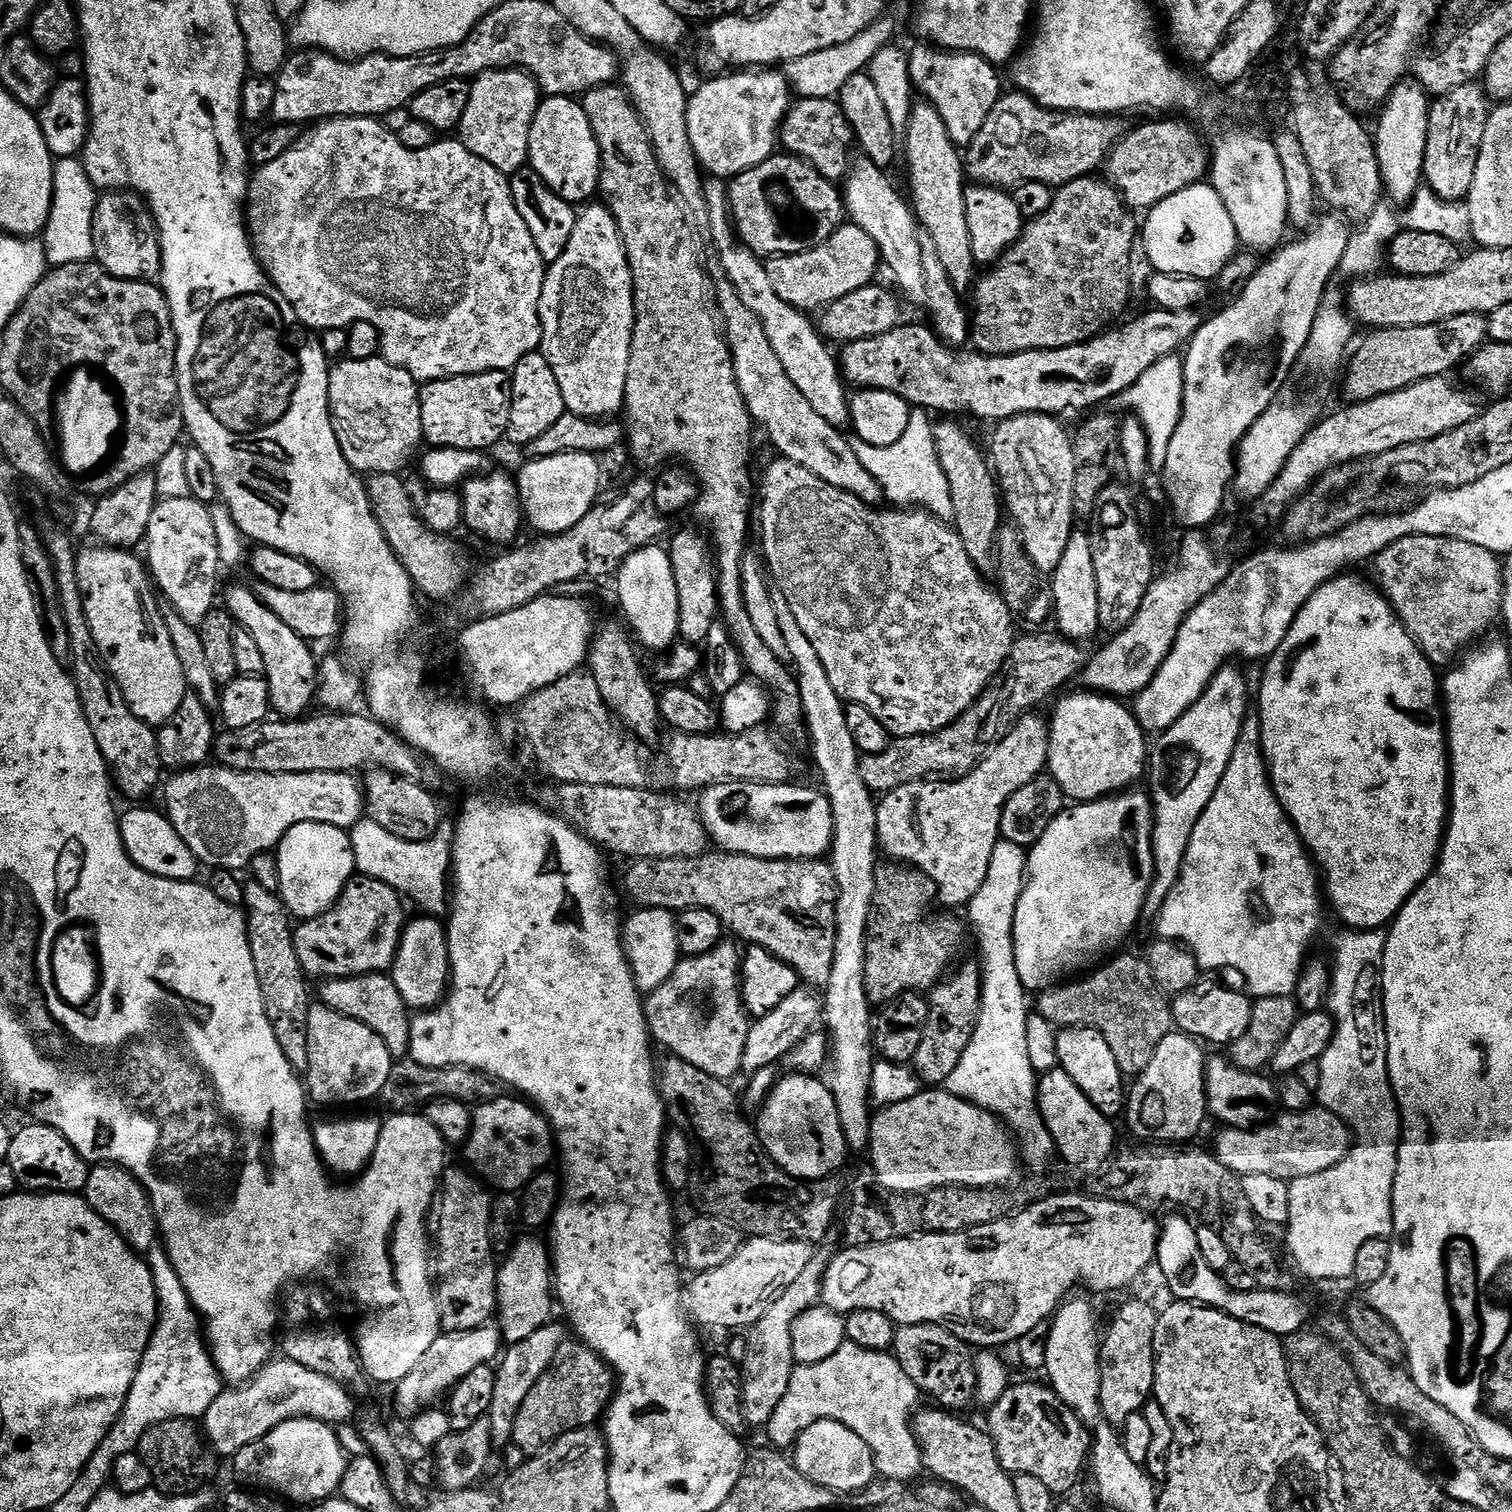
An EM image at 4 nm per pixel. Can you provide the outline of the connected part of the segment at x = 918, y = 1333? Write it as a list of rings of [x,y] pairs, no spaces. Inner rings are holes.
[[[906,1324],[897,1327],[894,1355],[925,1397],[933,1396],[941,1409],[964,1408],[977,1399],[976,1362],[969,1345],[944,1328],[933,1324]]]

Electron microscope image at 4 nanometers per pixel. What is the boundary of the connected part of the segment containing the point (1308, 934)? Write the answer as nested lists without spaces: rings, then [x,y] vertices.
[[[1252,714],[1249,715],[1248,719],[1245,720],[1242,730],[1240,731],[1240,737],[1238,738],[1238,746],[1234,746],[1234,758],[1230,758],[1230,766],[1226,766],[1226,774],[1222,774],[1222,782],[1218,782],[1218,790],[1214,790],[1214,798],[1210,798],[1210,806],[1206,806],[1206,810],[1202,814],[1202,818],[1198,818],[1198,826],[1194,826],[1194,838],[1190,838],[1190,846],[1186,850],[1186,858],[1184,859],[1184,865],[1182,866],[1182,874],[1180,875],[1180,880],[1174,886],[1172,893],[1166,898],[1166,902],[1162,906],[1158,917],[1158,923],[1160,923],[1159,935],[1166,940],[1178,940],[1183,942],[1183,944],[1198,958],[1201,969],[1208,970],[1208,968],[1233,968],[1236,972],[1241,972],[1244,975],[1244,980],[1248,985],[1246,985],[1247,991],[1251,993],[1253,997],[1259,998],[1264,996],[1289,996],[1293,995],[1296,983],[1300,980],[1300,974],[1304,970],[1304,965],[1306,963],[1306,957],[1309,955],[1308,947],[1312,944],[1312,939],[1320,932],[1320,927],[1324,924],[1324,908],[1326,912],[1326,904],[1322,899],[1322,880],[1318,875],[1318,869],[1308,851],[1304,847],[1304,842],[1301,840],[1299,834],[1296,833],[1296,827],[1292,825],[1292,819],[1284,813],[1284,808],[1278,802],[1276,797],[1276,791],[1272,788],[1272,781],[1268,778],[1268,765],[1264,762],[1264,751],[1260,749],[1260,718],[1259,715]]]

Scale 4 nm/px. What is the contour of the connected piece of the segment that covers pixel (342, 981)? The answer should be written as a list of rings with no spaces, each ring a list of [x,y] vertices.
[[[368,972],[364,976],[343,976],[337,980],[325,980],[319,987],[319,1003],[346,1018],[354,1018],[370,1026],[370,1030],[374,1030],[374,1034],[378,1034],[378,1038],[386,1042],[392,1057],[404,1058],[409,1055],[412,1016],[402,994],[398,994],[398,986],[394,986],[391,975]]]

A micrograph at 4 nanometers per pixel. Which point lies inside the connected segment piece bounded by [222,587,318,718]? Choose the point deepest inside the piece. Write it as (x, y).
(290, 667)

